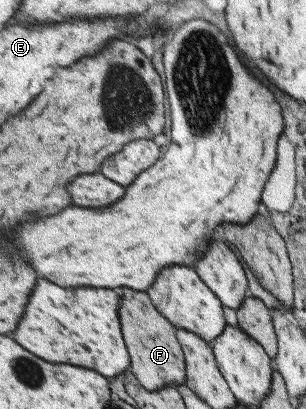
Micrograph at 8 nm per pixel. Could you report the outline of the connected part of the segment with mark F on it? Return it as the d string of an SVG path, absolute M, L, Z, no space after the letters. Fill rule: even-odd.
M123 288L119 290L119 294L123 294L123 306L121 306L123 334L131 350L133 372L137 374L141 384L150 391L183 385L183 347L178 341L177 327L158 307L153 306L147 292ZM133 344L137 344L139 350L133 350Z

